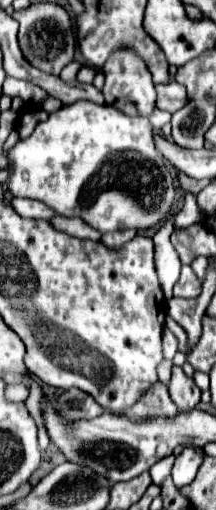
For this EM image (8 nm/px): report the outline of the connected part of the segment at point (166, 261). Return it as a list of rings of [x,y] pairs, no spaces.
[[[170,218],[166,222],[166,226],[158,228],[156,236],[152,238],[154,246],[156,246],[156,272],[158,272],[160,286],[162,286],[162,292],[166,298],[172,296],[172,288],[180,278],[180,266],[182,266],[174,246],[170,244],[172,232],[174,232],[174,226],[172,226],[172,218]]]

